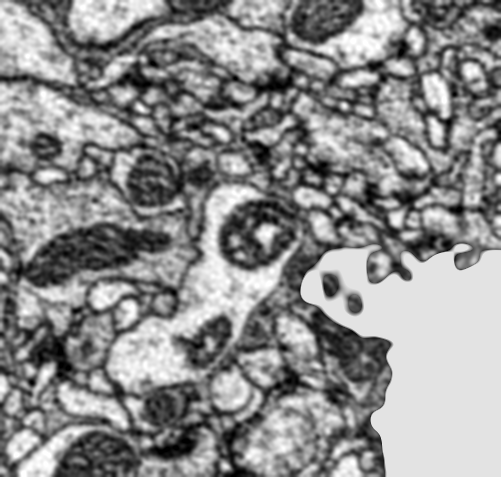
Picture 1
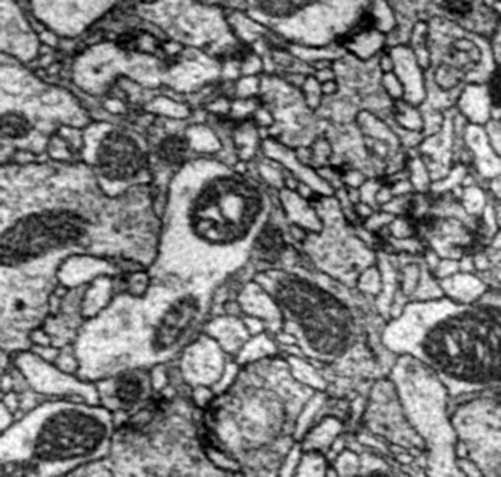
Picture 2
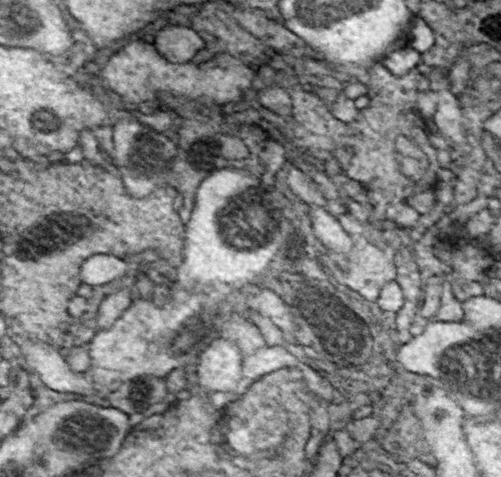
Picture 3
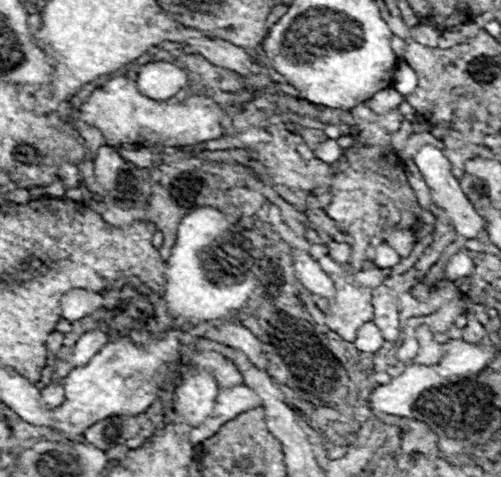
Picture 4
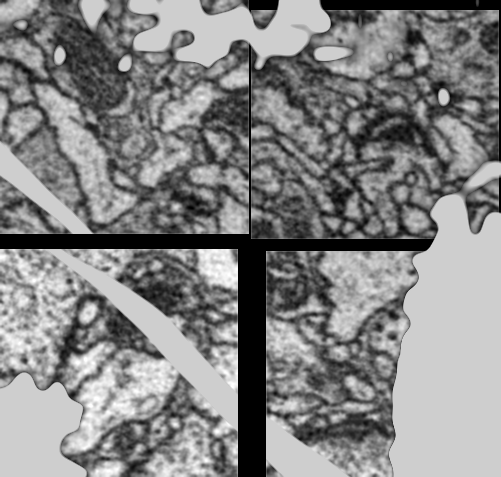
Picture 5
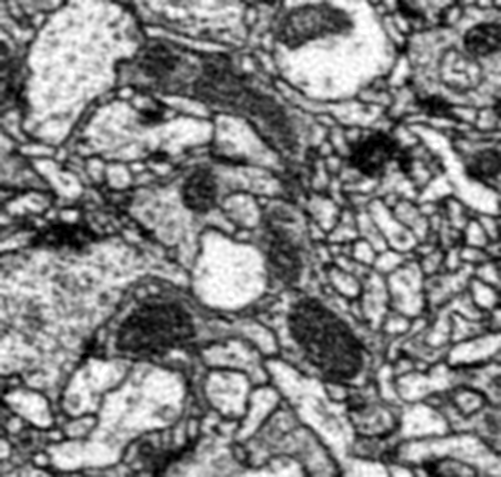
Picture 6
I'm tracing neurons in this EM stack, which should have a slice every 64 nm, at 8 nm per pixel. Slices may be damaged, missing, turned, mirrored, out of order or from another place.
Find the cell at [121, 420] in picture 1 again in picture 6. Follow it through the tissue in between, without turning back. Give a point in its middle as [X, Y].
[32, 406]

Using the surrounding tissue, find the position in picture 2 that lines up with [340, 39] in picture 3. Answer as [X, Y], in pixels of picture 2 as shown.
[304, 26]

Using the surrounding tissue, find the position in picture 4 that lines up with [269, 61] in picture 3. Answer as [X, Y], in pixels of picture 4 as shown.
[252, 100]

